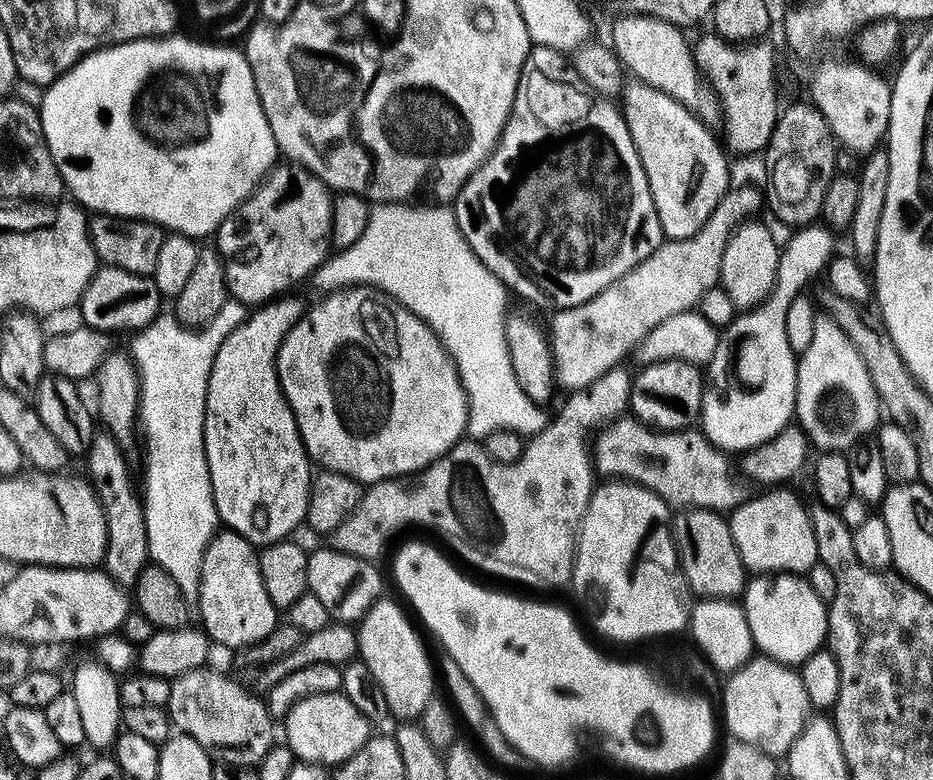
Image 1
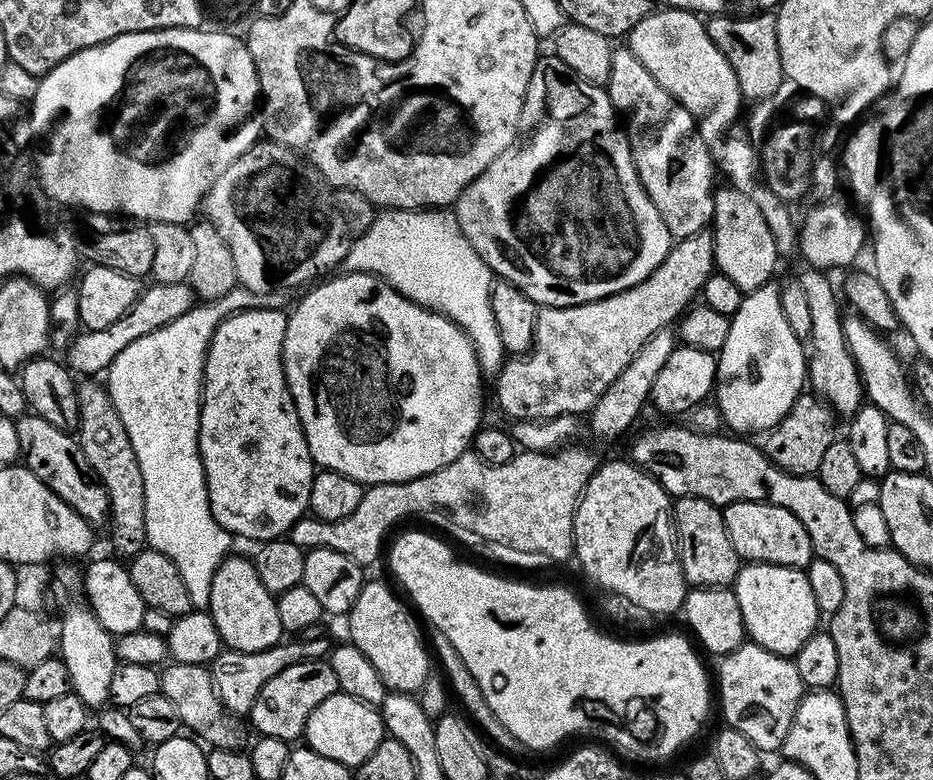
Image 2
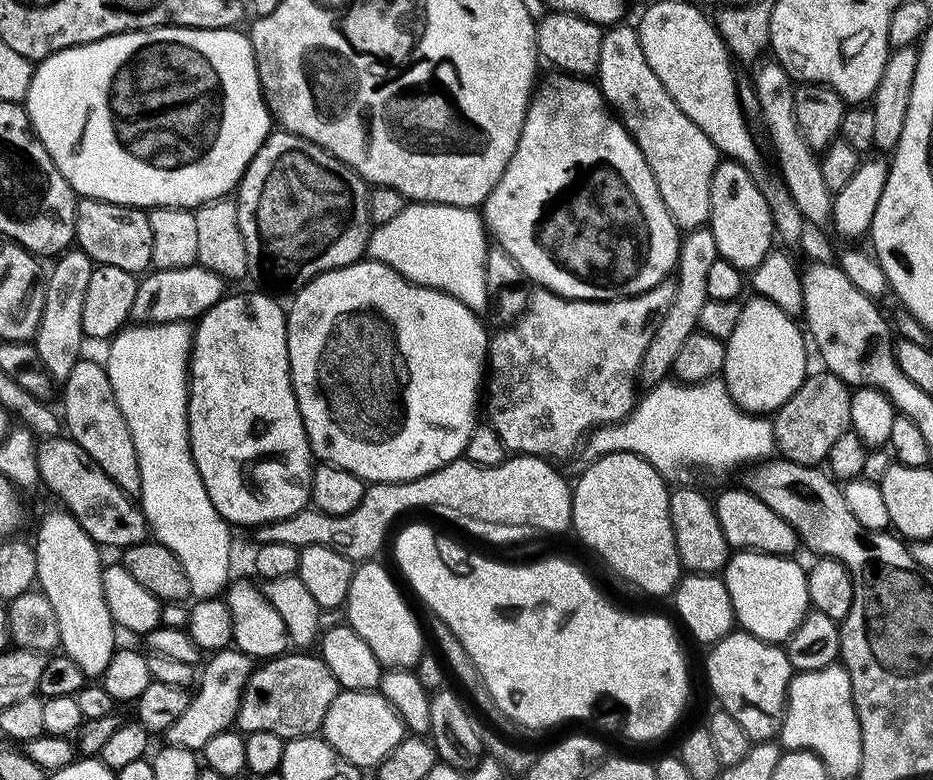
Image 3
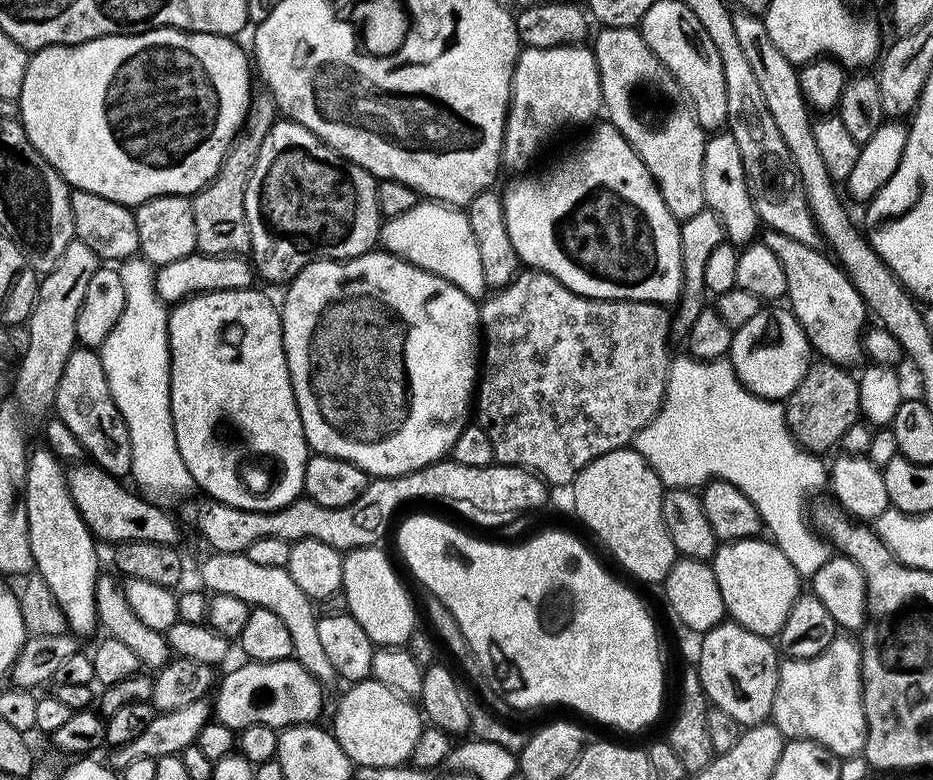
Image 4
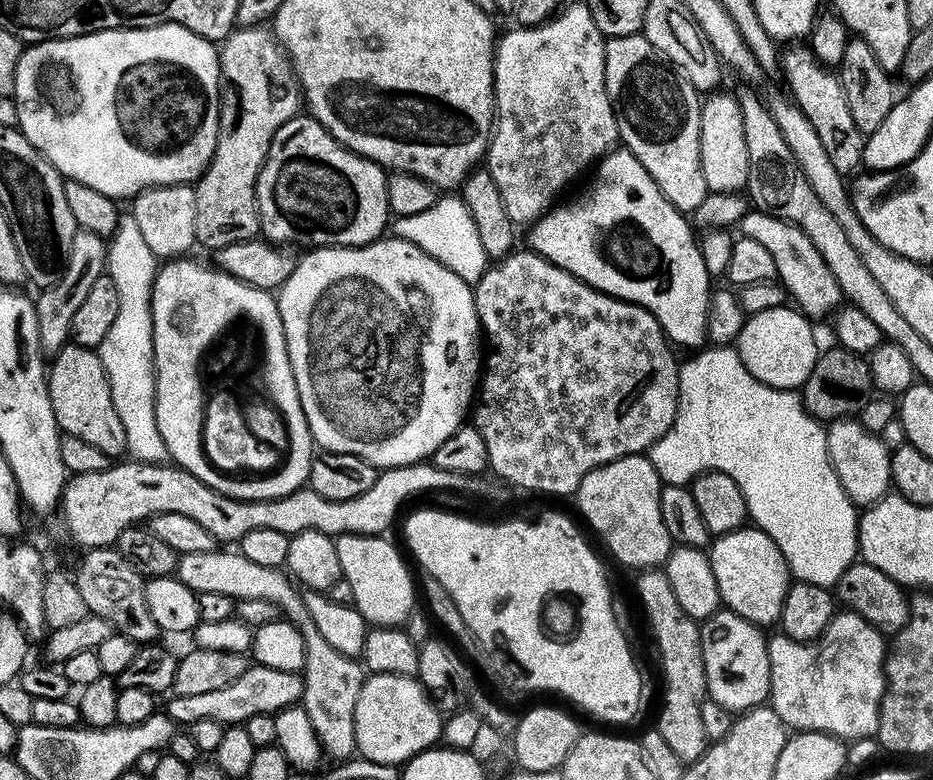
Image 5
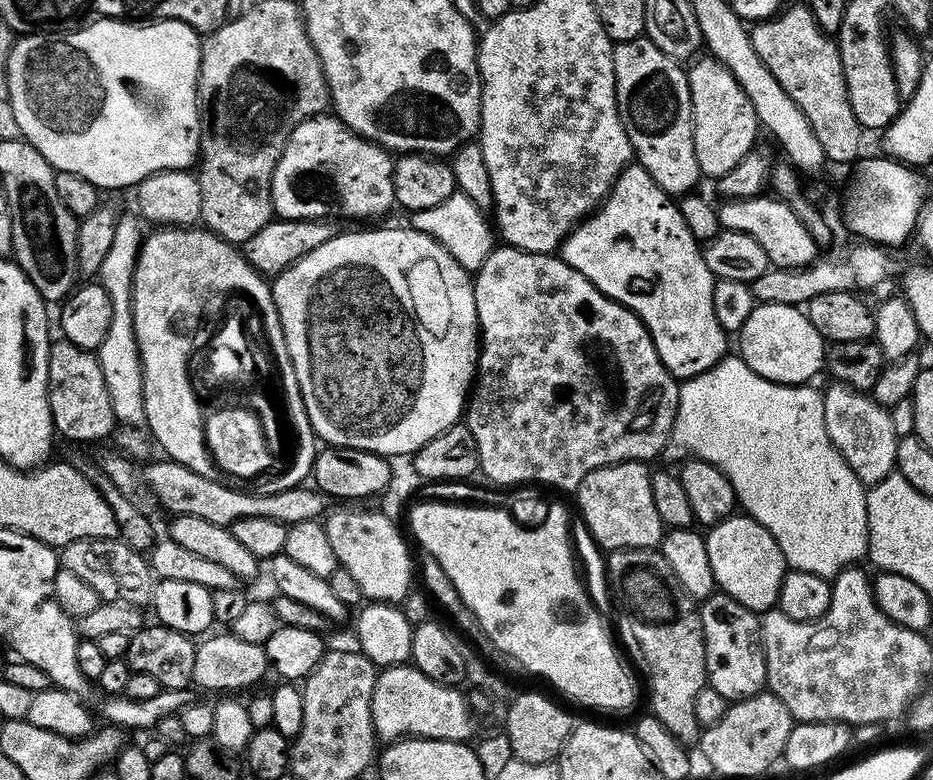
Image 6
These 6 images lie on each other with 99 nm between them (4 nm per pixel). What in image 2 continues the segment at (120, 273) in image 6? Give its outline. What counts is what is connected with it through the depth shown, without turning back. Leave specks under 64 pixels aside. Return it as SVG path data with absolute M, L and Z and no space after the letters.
M237 286L222 298L197 303L195 308L182 314L182 318L174 318L174 322L162 326L162 330L154 330L154 334L145 334L130 342L130 346L126 346L126 350L114 358L106 373L108 393L118 410L118 418L122 418L122 426L126 426L126 434L130 434L130 446L134 446L134 454L142 470L142 486L145 487L146 495L147 545L166 554L178 567L182 582L190 593L191 604L198 610L207 609L213 574L225 556L229 555L230 544L234 542L232 534L217 522L209 508L204 463L200 457L200 401L204 391L204 359L208 353L208 343L212 340L214 330L218 330L226 318L251 308L288 310L293 307L297 296L295 288L259 292Z

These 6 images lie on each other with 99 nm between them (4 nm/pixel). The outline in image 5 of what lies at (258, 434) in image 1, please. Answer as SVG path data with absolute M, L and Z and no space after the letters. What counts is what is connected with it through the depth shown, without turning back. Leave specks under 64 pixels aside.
M172 258L167 261L168 264L164 269L161 267L155 273L152 282L152 341L154 342L154 354L152 361L156 367L156 425L158 426L158 434L162 434L162 442L166 442L166 450L170 457L171 463L177 468L185 468L190 474L194 474L194 478L198 478L206 486L210 486L214 490L218 490L218 494L226 494L235 500L277 500L286 494L290 494L300 487L297 484L278 484L276 478L272 476L270 466L266 468L222 468L220 474L216 476L216 472L212 472L212 468L208 468L208 464L204 464L204 456L200 456L200 430L206 428L208 422L208 410L212 406L212 402L218 396L230 396L236 392L254 392L256 394L256 408L264 420L264 434L268 440L276 440L276 434L310 434L308 423L306 422L306 414L302 410L302 402L298 398L298 386L294 382L294 370L290 366L290 354L286 346L286 334L282 326L282 318L280 311L276 305L277 297L272 292L267 292L261 288L250 291L246 288L236 286L228 300L228 288L235 285L235 280L230 274L220 271L215 266L207 268L204 264L199 264L196 260L188 260L192 258Z

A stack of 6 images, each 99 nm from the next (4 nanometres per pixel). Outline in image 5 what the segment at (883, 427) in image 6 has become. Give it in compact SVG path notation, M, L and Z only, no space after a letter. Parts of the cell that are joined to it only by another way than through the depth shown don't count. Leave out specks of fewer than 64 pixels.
M843 418L827 425L828 457L852 503L867 506L878 503L889 495L892 482L892 458L890 449L881 442L879 435L868 432L859 419Z

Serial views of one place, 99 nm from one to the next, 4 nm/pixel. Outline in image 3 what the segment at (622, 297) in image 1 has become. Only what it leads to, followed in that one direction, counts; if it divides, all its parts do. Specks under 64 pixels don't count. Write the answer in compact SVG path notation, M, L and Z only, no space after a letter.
M671 279L663 280L658 286L654 286L650 290L646 290L642 294L637 296L623 296L620 300L567 300L562 298L558 294L548 292L545 288L537 287L535 290L529 291L528 301L524 307L524 313L521 316L516 317L511 324L501 327L501 332L493 331L491 333L488 342L488 358L486 361L486 404L488 400L488 416L486 416L487 423L491 424L492 429L498 434L498 438L502 438L505 449L509 453L519 454L521 456L543 456L545 458L556 458L552 456L568 456L572 451L581 447L582 441L585 439L586 434L591 433L593 430L598 428L604 428L607 424L618 424L620 421L625 420L626 417L632 413L632 409L635 408L638 401L638 376L637 373L640 371L640 363L642 358L646 354L646 348L650 346L650 338L652 337L652 329L656 327L657 322L665 316L670 310L670 302L674 302L674 290L676 289L675 283Z

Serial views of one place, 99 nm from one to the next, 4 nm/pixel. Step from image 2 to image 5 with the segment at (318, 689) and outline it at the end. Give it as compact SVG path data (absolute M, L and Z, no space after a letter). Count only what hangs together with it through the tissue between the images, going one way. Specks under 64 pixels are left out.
M253 663L230 686L222 686L219 690L210 690L206 694L173 695L166 707L166 715L177 725L187 726L202 718L210 718L225 726L240 726L245 720L254 718L254 714L266 712L275 714L284 708L299 705L304 698L304 678L299 672L286 670L270 670L270 666Z

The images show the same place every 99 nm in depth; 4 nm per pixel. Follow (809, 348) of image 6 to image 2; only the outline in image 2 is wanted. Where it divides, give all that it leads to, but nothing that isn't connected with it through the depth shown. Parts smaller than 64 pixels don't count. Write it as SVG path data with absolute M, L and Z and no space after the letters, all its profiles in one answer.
M775 283L763 284L758 290L745 295L742 306L730 318L730 334L726 334L726 342L721 346L716 362L714 404L721 421L725 425L729 424L733 433L767 433L768 429L786 415L790 406L794 406L794 402L806 388L806 348L800 344L803 344L801 337L790 330L786 314L782 314L780 290Z

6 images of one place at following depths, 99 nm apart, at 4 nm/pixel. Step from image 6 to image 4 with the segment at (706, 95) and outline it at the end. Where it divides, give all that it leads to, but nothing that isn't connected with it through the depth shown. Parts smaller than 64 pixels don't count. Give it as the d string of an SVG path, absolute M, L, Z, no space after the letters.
M727 130L717 131L704 141L702 194L707 208L718 214L724 227L724 235L731 243L745 246L757 239L762 225L754 210L750 190L746 186L746 174L742 170L742 154L738 154L738 142L734 142L731 132Z

